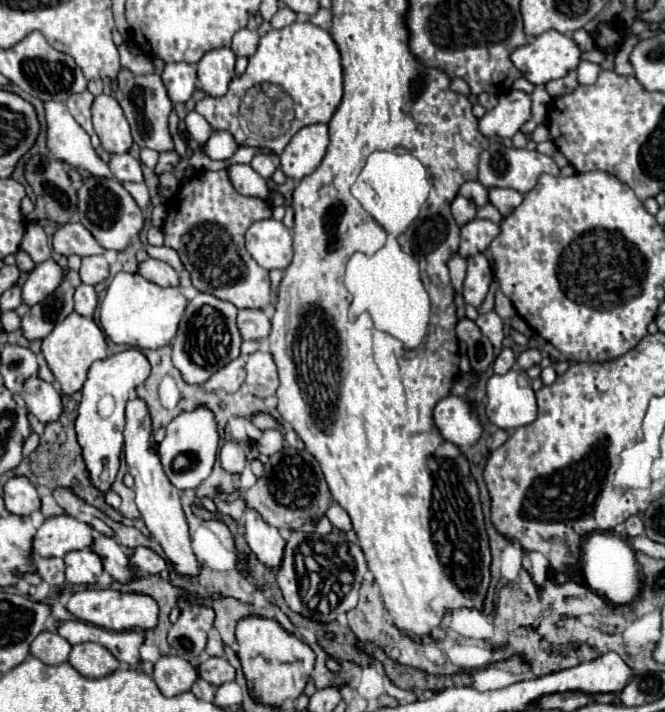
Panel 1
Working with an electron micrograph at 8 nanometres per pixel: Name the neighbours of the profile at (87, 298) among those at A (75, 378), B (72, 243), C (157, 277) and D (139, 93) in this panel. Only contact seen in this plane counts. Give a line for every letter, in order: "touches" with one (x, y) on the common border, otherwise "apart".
A: touches (83, 315)
B: apart
C: apart
D: apart

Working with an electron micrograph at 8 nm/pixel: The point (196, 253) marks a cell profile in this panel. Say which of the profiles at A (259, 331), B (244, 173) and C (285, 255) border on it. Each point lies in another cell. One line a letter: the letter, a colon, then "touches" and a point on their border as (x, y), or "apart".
A: touches (254, 308)
B: touches (240, 192)
C: touches (247, 249)

